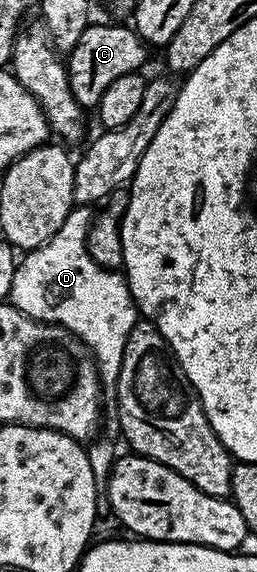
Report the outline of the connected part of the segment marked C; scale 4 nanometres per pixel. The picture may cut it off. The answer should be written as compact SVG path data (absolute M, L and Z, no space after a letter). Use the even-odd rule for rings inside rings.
M92 22L90 27L81 33L77 45L66 56L67 76L73 89L73 97L84 109L98 108L101 93L117 81L117 77L125 77L125 73L136 73L139 66L147 59L148 44L130 26L118 27L115 23Z

